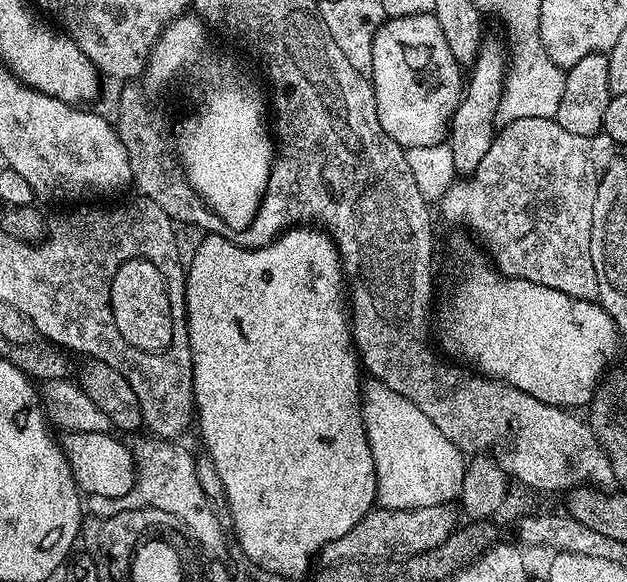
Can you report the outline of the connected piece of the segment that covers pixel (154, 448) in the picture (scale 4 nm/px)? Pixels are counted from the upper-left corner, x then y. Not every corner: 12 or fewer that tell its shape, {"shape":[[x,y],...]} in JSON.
{"shape":[[179,442],[143,444],[123,497],[88,495],[95,518],[165,510],[204,553],[223,532]]}

